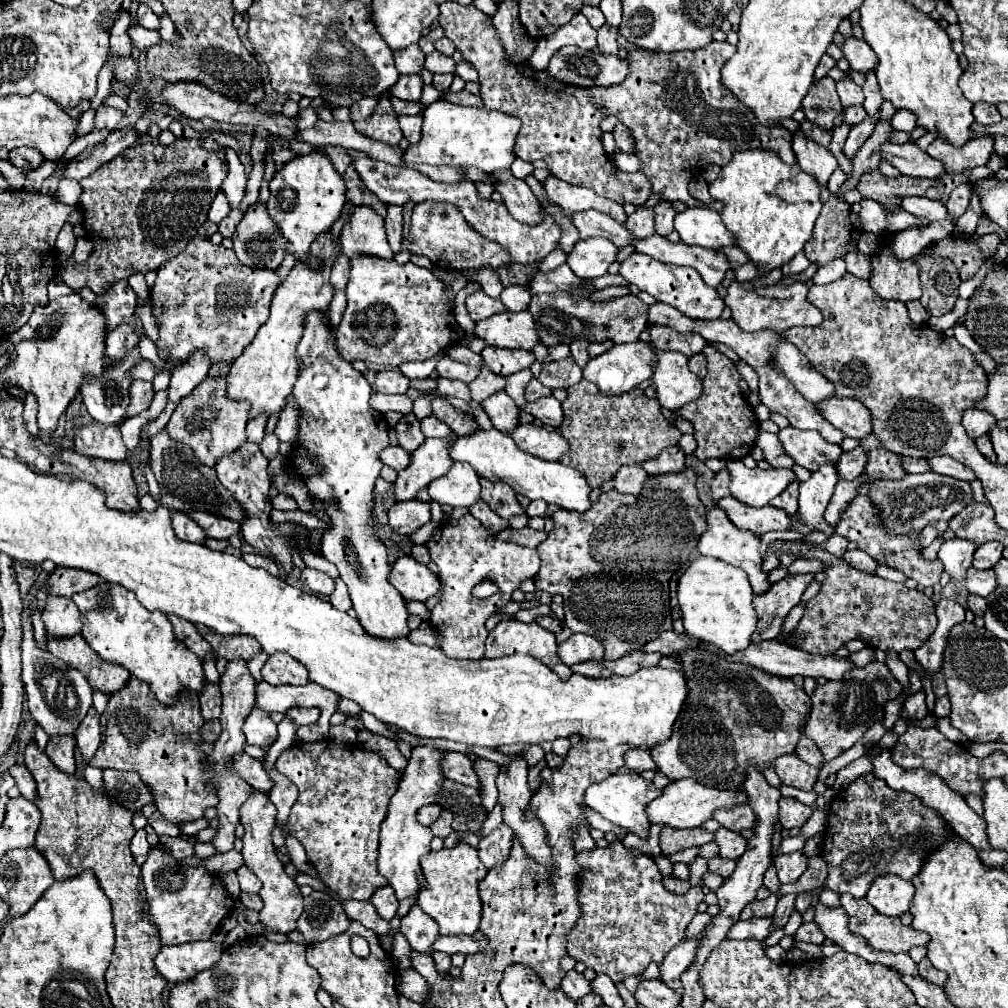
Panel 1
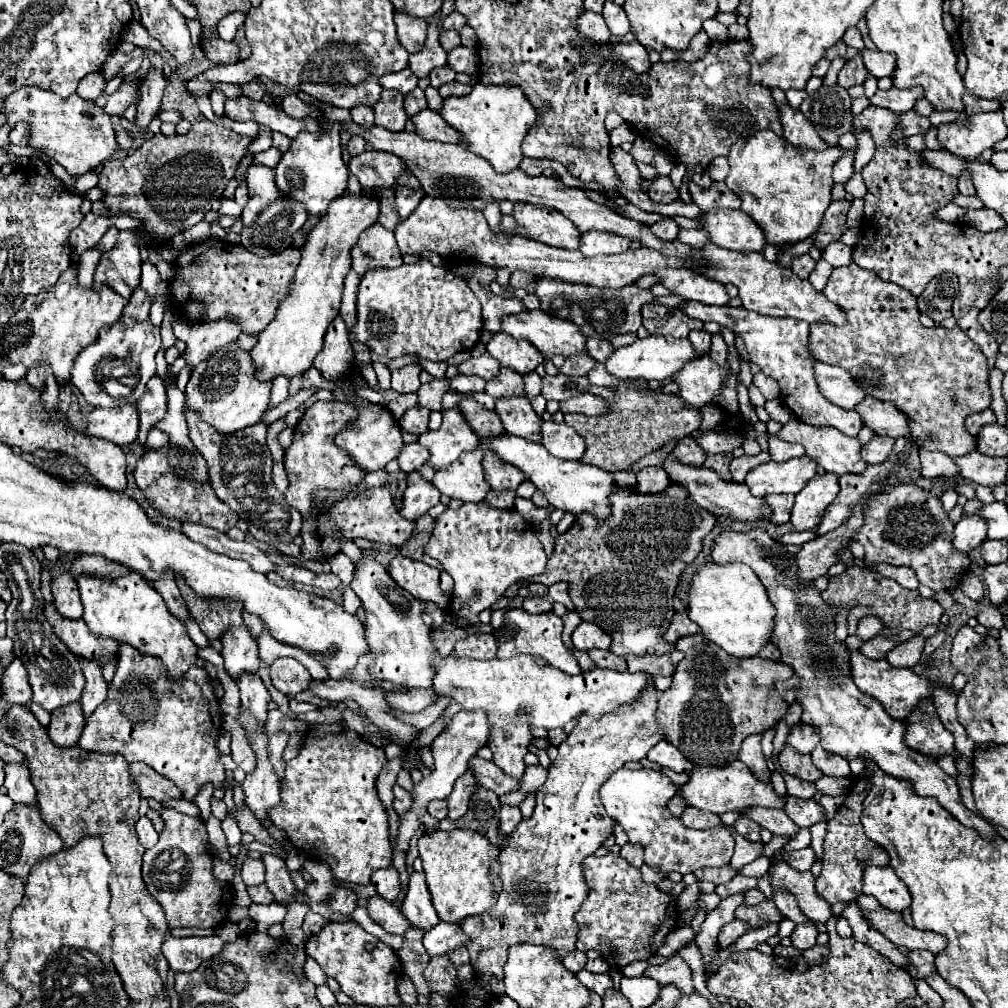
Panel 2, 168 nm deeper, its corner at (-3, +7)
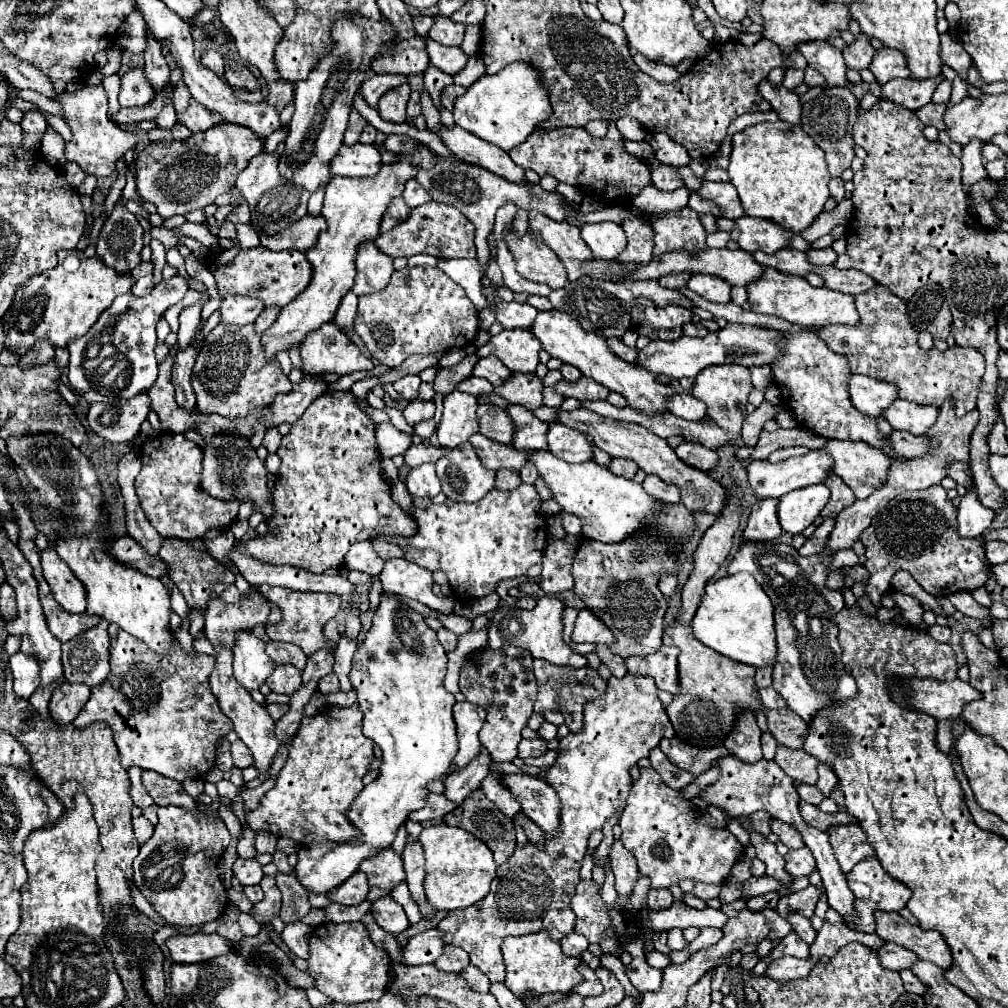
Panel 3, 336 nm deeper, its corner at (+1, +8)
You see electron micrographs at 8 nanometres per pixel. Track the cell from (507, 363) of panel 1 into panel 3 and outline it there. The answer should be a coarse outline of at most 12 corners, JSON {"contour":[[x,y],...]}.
{"contour":[[503,329],[477,349],[511,371],[535,373],[541,343]]}

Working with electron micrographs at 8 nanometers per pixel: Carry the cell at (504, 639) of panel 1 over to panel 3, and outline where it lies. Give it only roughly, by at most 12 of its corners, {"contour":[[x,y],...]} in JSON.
{"contour":[[557,597],[499,607],[489,647],[527,649],[553,665],[587,665],[563,641]]}

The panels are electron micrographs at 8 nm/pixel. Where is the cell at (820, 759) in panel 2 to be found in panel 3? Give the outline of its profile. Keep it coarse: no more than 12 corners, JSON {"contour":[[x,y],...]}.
{"contour":[[819,763],[817,787],[827,797],[837,785],[837,775],[827,763]]}

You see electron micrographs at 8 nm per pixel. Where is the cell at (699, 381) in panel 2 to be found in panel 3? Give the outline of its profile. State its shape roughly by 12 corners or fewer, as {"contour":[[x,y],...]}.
{"contour":[[705,367],[691,395],[723,431],[741,433],[749,369]]}

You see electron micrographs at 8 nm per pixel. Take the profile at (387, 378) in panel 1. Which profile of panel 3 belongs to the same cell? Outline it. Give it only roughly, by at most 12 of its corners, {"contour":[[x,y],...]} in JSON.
{"contour":[[405,375],[393,383],[399,397],[417,397],[419,375]]}

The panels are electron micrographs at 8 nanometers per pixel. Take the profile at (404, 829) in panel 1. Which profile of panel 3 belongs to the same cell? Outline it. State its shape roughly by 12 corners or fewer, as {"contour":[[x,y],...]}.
{"contour":[[455,703],[459,753],[451,771],[465,767],[481,751],[479,729],[485,709]]}

